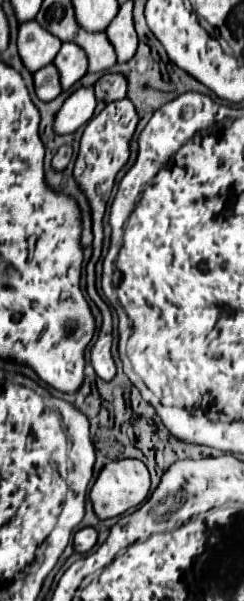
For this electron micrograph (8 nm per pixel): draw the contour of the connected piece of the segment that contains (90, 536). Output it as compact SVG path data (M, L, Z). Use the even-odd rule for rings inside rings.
M81 528L77 534L75 534L75 538L73 538L73 544L75 544L75 550L77 552L89 552L93 546L95 546L95 542L97 542L97 532L95 532L95 528Z

